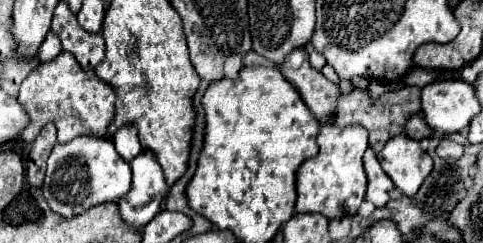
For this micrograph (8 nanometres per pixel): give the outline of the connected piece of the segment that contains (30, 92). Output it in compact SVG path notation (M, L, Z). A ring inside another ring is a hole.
M63 51L57 55L57 59L39 63L29 73L29 77L21 83L17 101L29 117L29 125L19 133L25 141L33 141L39 135L41 127L53 121L57 127L57 141L69 143L71 139L81 135L105 137L105 131L113 121L115 91L111 89L111 85L101 81L95 71L83 71L75 57Z

